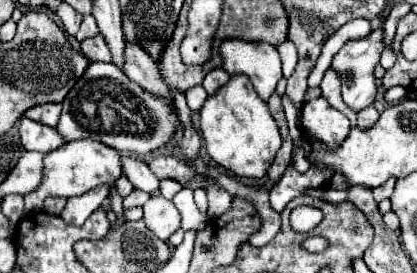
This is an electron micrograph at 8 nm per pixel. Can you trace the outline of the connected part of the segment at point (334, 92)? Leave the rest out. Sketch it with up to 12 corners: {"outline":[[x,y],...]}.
{"outline":[[332,69],[320,83],[322,97],[357,126],[357,113],[340,97],[340,79]]}

